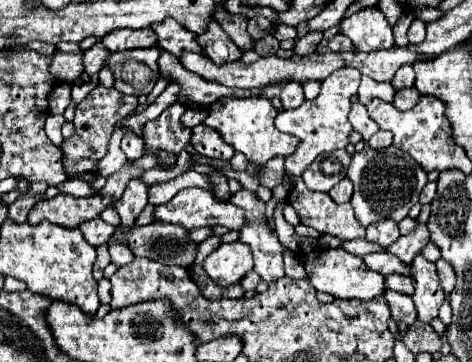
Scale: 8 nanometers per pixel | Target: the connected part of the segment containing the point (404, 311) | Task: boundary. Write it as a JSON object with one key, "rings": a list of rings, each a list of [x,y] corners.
{"rings":[[[387,290],[385,300],[387,300],[389,308],[391,308],[393,318],[399,318],[399,320],[403,320],[403,322],[409,324],[409,326],[417,320],[417,310],[415,310],[415,304],[413,304],[411,296],[403,296],[403,294],[399,294],[399,292]]]}

